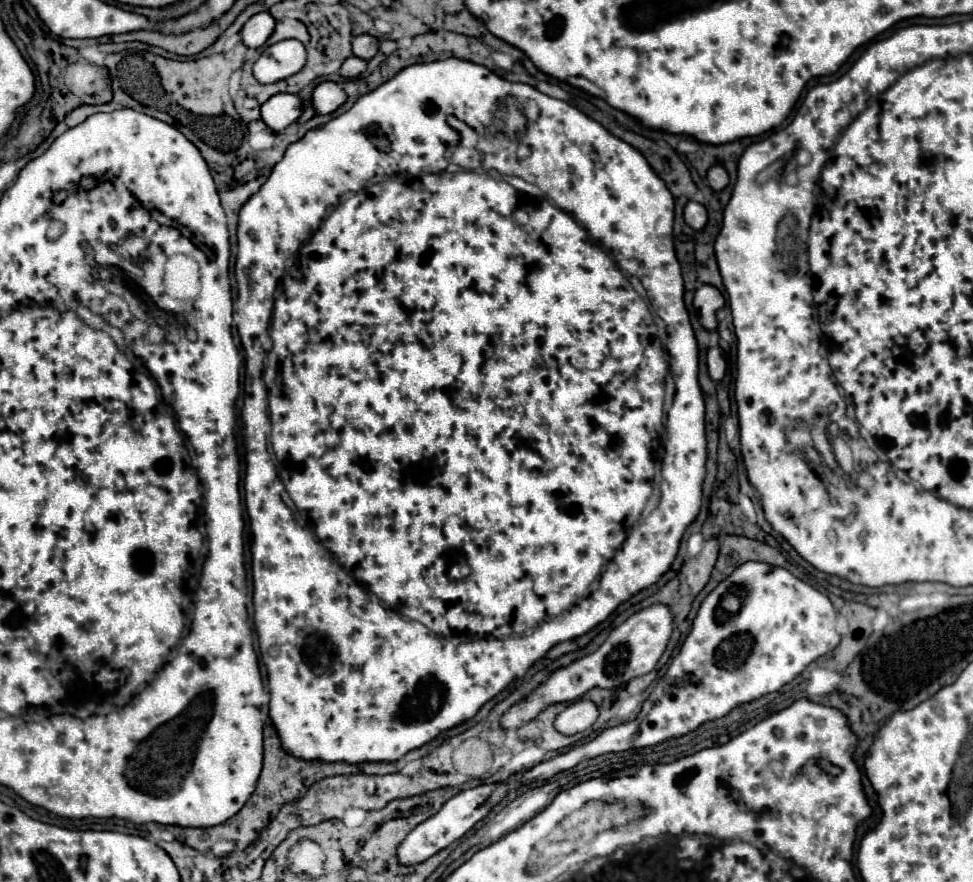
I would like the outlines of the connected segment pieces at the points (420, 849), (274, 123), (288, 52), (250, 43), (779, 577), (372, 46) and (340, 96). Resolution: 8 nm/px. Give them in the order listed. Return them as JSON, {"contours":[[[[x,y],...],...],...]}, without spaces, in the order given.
{"contours":[[[[496,782],[496,784],[480,784],[476,788],[470,790],[462,790],[456,796],[452,796],[434,816],[430,816],[426,822],[418,824],[408,836],[406,840],[400,844],[398,848],[398,860],[402,864],[418,864],[428,860],[430,856],[434,856],[436,852],[444,850],[446,846],[450,846],[452,842],[456,842],[458,838],[462,838],[468,830],[472,830],[472,826],[476,822],[480,822],[482,818],[488,816],[488,812],[506,798],[508,794],[508,784],[506,782]]],[[[276,94],[262,104],[262,120],[272,132],[280,132],[294,124],[302,114],[302,100],[296,94]]],[[[282,40],[268,46],[254,64],[254,78],[272,84],[298,74],[306,64],[306,48],[300,40]]],[[[268,12],[254,14],[242,28],[242,40],[248,48],[260,48],[276,28],[276,20]]],[[[764,562],[740,564],[704,598],[678,656],[644,702],[640,714],[632,722],[606,728],[584,746],[575,746],[522,772],[520,784],[544,782],[600,754],[646,748],[680,738],[704,722],[726,716],[740,704],[780,690],[810,662],[840,644],[834,624],[836,608],[832,602],[786,568]]],[[[362,34],[362,36],[356,36],[354,42],[352,42],[352,52],[354,56],[362,58],[362,60],[370,60],[378,54],[378,48],[380,48],[380,40],[376,36],[370,36],[370,34]]],[[[322,82],[316,86],[312,94],[312,102],[316,112],[320,114],[332,114],[336,108],[340,108],[346,102],[346,92],[336,82]]]]}

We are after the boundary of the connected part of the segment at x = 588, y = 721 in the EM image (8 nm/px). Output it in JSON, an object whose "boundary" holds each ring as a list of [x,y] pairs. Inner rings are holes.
{"boundary":[[[576,700],[556,716],[556,730],[564,734],[576,734],[590,728],[598,718],[598,706],[592,700]]]}

